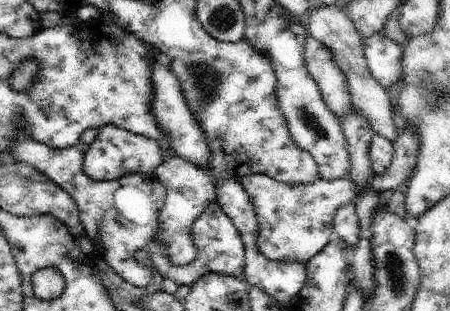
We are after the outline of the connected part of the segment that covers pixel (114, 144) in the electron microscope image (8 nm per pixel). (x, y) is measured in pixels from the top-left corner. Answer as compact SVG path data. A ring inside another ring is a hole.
M106 125L99 129L96 140L84 155L83 169L91 179L110 181L128 174L154 175L155 170L165 161L163 150L157 140L131 132L125 128Z

